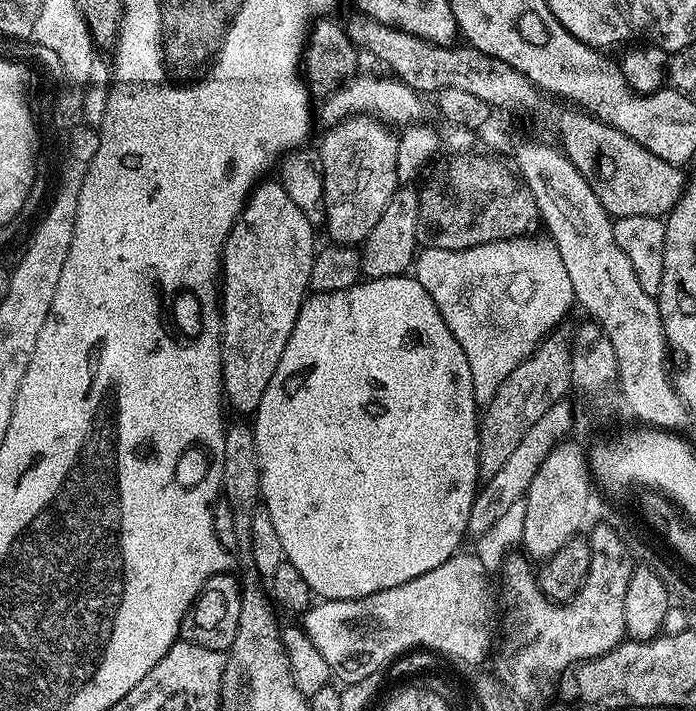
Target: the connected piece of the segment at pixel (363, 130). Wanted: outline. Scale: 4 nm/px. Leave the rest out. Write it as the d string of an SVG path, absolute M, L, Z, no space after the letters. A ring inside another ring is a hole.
M350 116L340 124L327 129L324 141L318 145L320 154L320 171L324 178L324 223L323 231L328 231L328 240L333 244L350 244L360 246L364 243L370 230L378 226L382 210L390 202L398 187L396 179L395 158L398 153L397 133L388 124L373 116Z

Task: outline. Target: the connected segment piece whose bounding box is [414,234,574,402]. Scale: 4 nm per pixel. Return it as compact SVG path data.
M529 234L453 252L421 247L414 261L416 280L434 298L434 306L438 306L446 326L458 338L466 362L470 362L477 401L492 400L507 376L574 306L562 254L551 239L543 239Z

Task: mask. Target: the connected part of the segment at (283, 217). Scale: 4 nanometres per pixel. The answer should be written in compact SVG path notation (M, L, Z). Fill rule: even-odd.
M261 179L249 192L240 217L224 239L222 257L220 365L224 375L223 399L229 409L232 407L236 412L248 414L255 413L258 402L262 402L262 394L266 394L266 386L270 386L270 378L274 378L274 370L278 370L282 350L286 350L286 342L294 330L300 307L309 295L308 279L318 251L316 236L312 233L315 232L314 225L308 221L306 214L302 214L302 210L298 210L279 179L268 179Z

